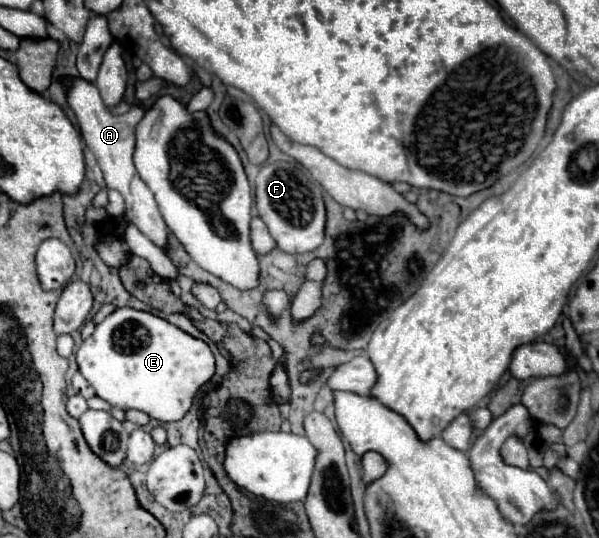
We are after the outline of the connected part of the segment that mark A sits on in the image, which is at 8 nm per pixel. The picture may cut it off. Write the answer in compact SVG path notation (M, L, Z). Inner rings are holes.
M69 77L67 81L67 103L73 109L81 137L87 145L87 149L97 157L97 163L105 175L105 183L109 189L117 189L125 199L125 219L131 221L145 237L149 237L157 247L167 249L167 225L157 209L155 197L151 189L143 183L139 177L135 165L133 165L133 153L135 153L135 127L143 117L143 109L133 105L129 113L125 115L113 115L107 111L105 103L101 101L101 95L95 87L95 83L85 81L81 77Z

